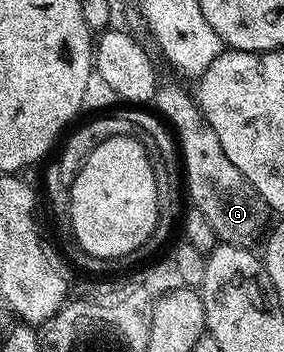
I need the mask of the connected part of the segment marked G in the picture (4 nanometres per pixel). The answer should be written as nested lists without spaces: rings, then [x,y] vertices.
[[[175,83],[158,85],[153,93],[152,109],[171,127],[179,147],[180,161],[185,161],[185,182],[189,185],[189,198],[192,209],[207,216],[207,224],[215,228],[218,239],[231,246],[252,247],[253,241],[265,226],[267,207],[257,194],[257,189],[227,160],[215,128],[211,128],[201,115],[194,95],[180,90]]]

